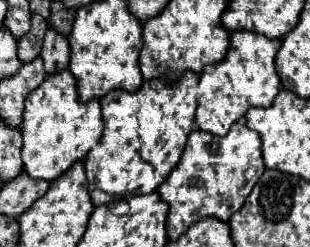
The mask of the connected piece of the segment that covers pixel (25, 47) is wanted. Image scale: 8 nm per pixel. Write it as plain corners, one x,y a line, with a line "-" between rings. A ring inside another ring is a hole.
31,16
31,30
17,40
17,56
23,64
39,56
45,32
47,32
47,20
41,16

